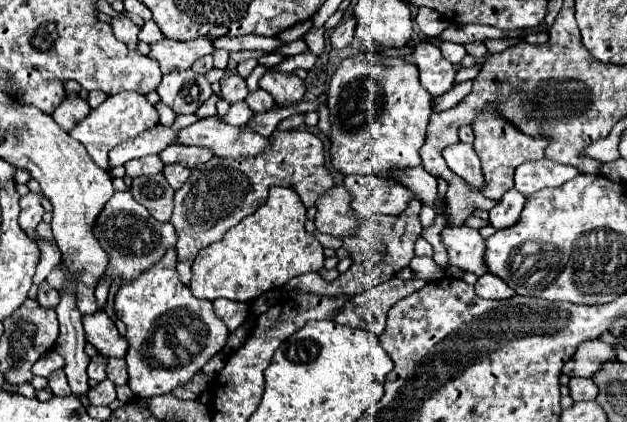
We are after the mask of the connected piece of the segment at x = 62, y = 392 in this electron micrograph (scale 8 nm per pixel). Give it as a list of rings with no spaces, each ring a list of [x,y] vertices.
[[[57,370],[55,374],[49,376],[49,388],[55,396],[69,396],[71,394],[69,382],[67,382],[67,376],[63,370]]]

